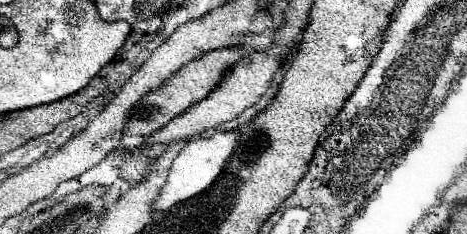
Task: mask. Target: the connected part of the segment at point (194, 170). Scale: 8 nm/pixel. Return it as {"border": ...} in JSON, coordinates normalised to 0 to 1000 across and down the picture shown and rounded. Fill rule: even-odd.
{"border":[[[460,564],[452,590],[413,590],[392,641],[388,658],[370,684],[362,744],[358,744],[358,778],[349,786],[340,846],[323,872],[323,906],[340,906],[340,897],[362,897],[370,872],[392,863],[426,821],[435,821],[439,803],[448,803],[456,786],[456,769],[469,752],[473,718],[482,709],[486,675],[495,667],[503,632],[503,573],[499,564]]]}

